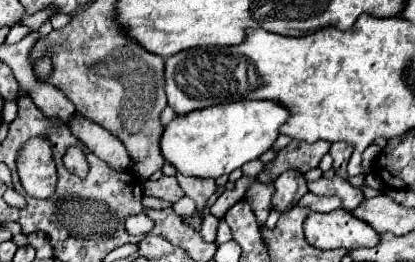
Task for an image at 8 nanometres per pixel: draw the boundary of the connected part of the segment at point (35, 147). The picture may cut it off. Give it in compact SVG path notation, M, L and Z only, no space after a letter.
M32 138L18 154L18 174L24 190L34 198L48 198L56 188L56 170L50 144Z

